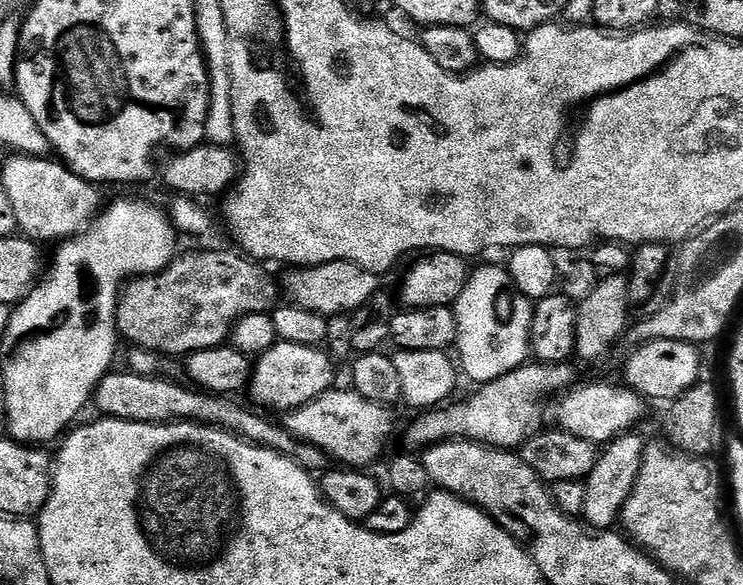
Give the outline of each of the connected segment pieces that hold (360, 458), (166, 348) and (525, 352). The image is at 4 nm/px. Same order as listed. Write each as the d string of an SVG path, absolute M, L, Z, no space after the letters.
M339 386L329 388L301 408L287 413L282 424L297 440L321 448L337 465L364 470L391 442L392 431L396 428L396 416L392 413L395 411L389 405L368 400L355 390L347 391L343 392Z
M231 250L232 252L188 252L177 255L176 259L164 269L163 272L156 272L153 276L137 276L128 281L124 286L124 291L120 294L120 301L116 307L116 330L121 337L124 336L129 341L129 345L137 348L145 348L147 352L154 352L161 357L180 356L179 358L186 358L191 352L198 350L210 350L211 348L221 347L231 337L232 327L244 316L250 314L258 314L259 312L271 313L277 307L278 301L281 299L282 291L281 285L278 283L277 277L272 277L267 272L263 263L257 262L239 251Z
M507 267L480 268L469 275L466 290L456 299L454 311L458 322L458 334L454 345L460 351L458 364L477 385L510 374L530 360L530 326L533 301L513 290Z

